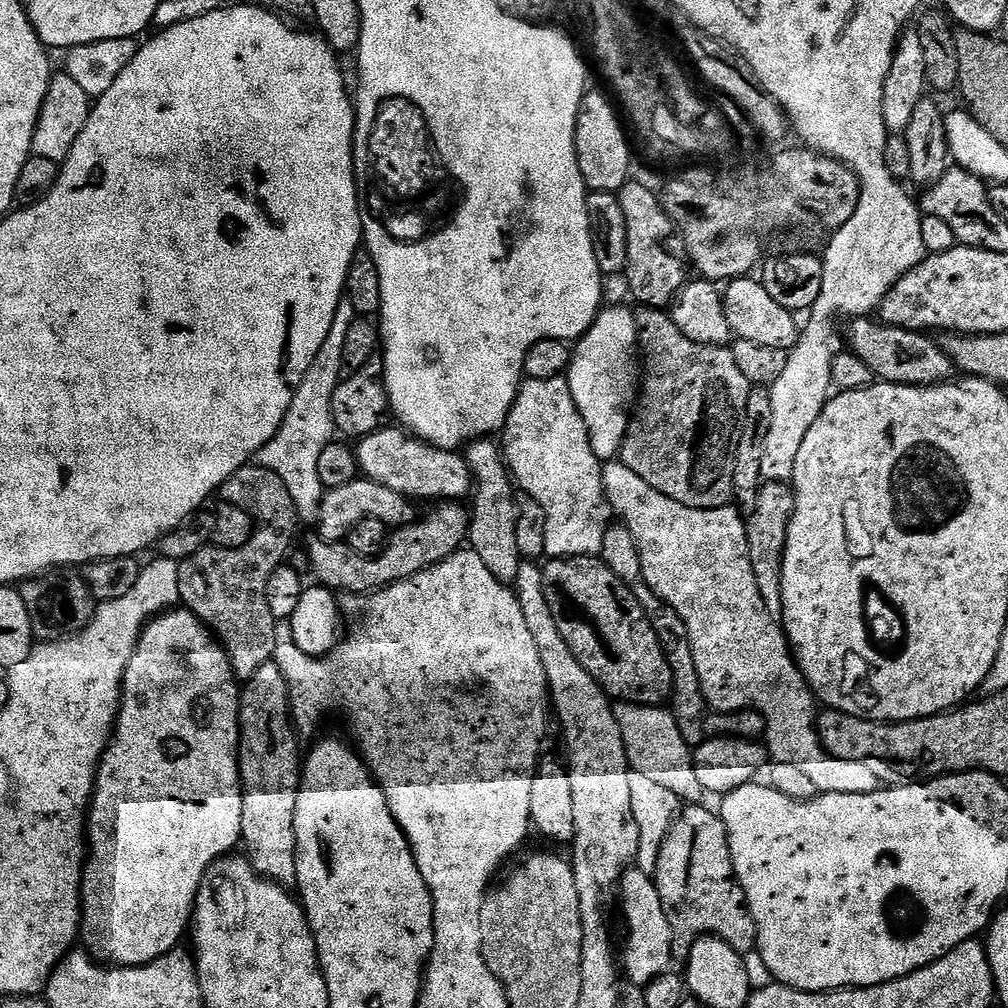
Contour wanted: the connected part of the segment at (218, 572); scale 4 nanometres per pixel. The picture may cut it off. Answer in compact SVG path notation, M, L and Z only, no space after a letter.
M249 462L243 468L239 468L220 487L218 496L223 503L233 504L246 510L246 514L252 516L255 528L250 541L238 550L219 548L210 544L190 558L179 561L180 604L187 611L193 612L201 624L223 644L224 653L232 663L232 671L241 681L247 682L252 676L258 674L258 670L262 670L262 666L273 663L276 655L278 622L274 614L270 614L270 606L266 602L266 582L270 574L274 574L274 570L278 570L287 561L285 558L292 548L292 539L296 536L298 513L290 498L290 490L286 490L286 482L282 482L282 478L274 474L274 470L266 470L258 462Z

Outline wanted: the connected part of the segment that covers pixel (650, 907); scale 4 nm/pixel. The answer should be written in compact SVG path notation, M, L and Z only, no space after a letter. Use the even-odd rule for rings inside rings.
M631 867L618 885L618 908L624 911L624 924L628 927L628 945L622 948L622 972L632 984L645 986L673 967L673 938L670 918L662 910L655 879L641 868Z

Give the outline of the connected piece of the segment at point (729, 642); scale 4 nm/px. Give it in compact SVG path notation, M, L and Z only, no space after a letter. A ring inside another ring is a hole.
M608 462L603 465L604 470L604 493L608 499L608 507L618 519L624 523L626 531L632 535L632 544L636 547L636 552L640 555L638 559L638 572L642 577L643 583L653 592L663 604L673 608L678 614L678 618L682 618L682 622L686 622L686 630L688 631L688 641L690 642L690 650L694 658L694 670L698 674L698 682L700 688L704 691L704 699L709 709L731 714L734 712L743 712L748 709L760 712L764 716L765 722L768 723L766 733L766 747L773 761L796 766L798 770L810 778L810 782L814 782L817 793L823 794L870 794L871 792L881 791L882 785L878 778L874 778L874 770L868 764L858 764L854 762L846 762L839 760L833 756L829 756L823 744L820 743L820 735L816 732L816 718L818 715L818 704L814 699L814 693L808 686L804 675L797 668L795 659L792 655L791 647L788 643L787 635L782 627L781 621L777 617L770 614L770 610L766 610L766 602L762 598L762 594L758 590L758 582L754 582L754 570L750 562L750 550L748 549L748 525L745 517L740 517L735 512L735 507L726 508L691 508L682 502L674 502L674 498L666 498L666 494L662 494L658 490L654 490L654 486L650 486L650 482L642 482L642 478L638 478L638 474L634 474L634 470L630 470L626 465L619 462Z

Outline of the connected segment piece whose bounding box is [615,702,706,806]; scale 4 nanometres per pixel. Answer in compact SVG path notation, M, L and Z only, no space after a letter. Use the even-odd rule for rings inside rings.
M623 702L615 705L616 721L622 732L628 763L631 771L646 774L653 782L666 786L673 794L678 794L681 801L696 806L705 799L706 793L698 782L693 764L693 753L690 746L682 738L678 730L678 722L671 711L664 706L645 706L642 704L626 704Z

